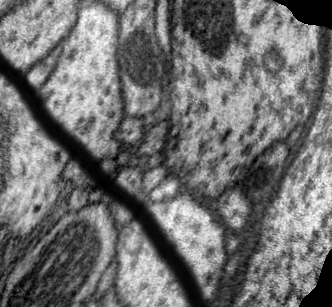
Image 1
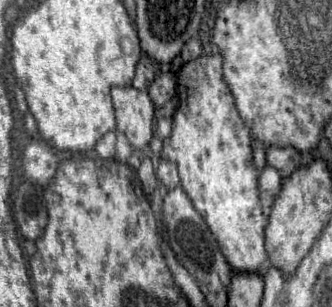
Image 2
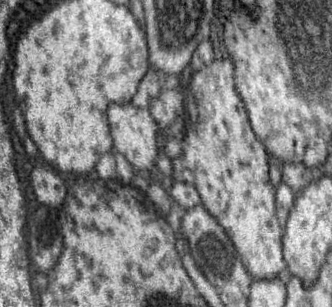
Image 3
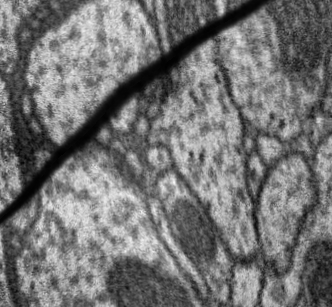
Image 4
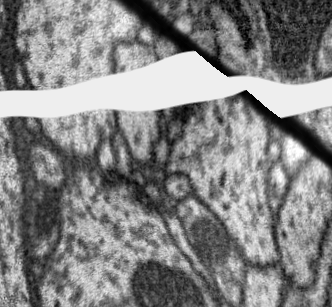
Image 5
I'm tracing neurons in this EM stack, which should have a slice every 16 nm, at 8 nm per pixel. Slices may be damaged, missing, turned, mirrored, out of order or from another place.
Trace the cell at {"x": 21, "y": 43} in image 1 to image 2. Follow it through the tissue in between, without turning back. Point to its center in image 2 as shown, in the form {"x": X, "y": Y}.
{"x": 304, "y": 208}

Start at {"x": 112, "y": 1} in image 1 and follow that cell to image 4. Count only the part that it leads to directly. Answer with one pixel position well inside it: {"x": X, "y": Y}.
{"x": 246, "y": 285}

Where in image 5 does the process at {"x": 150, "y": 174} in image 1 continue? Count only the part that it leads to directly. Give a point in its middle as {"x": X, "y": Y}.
{"x": 124, "y": 158}

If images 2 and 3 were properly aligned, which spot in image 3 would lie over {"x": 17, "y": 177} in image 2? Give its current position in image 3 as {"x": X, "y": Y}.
{"x": 30, "y": 204}

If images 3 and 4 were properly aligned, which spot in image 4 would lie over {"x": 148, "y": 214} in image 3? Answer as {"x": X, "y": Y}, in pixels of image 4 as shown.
{"x": 123, "y": 178}

